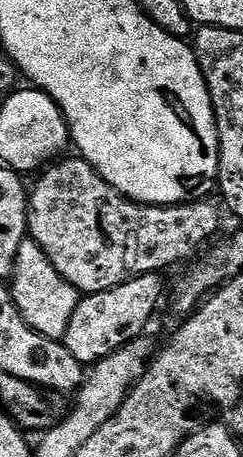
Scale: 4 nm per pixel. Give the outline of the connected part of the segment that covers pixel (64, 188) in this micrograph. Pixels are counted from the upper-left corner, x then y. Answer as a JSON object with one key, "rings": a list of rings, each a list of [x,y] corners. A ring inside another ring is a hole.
{"rings":[[[65,159],[52,163],[39,176],[44,175],[36,182],[35,189],[30,189],[27,231],[30,239],[35,240],[41,250],[45,250],[57,274],[61,274],[61,278],[65,278],[65,282],[72,284],[80,294],[109,290],[150,272],[162,273],[163,268],[173,267],[178,260],[190,261],[190,256],[219,228],[220,205],[210,204],[210,199],[204,198],[189,204],[136,204],[109,186],[88,160]]]}

